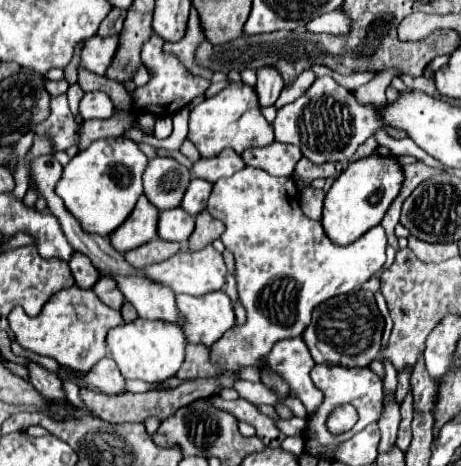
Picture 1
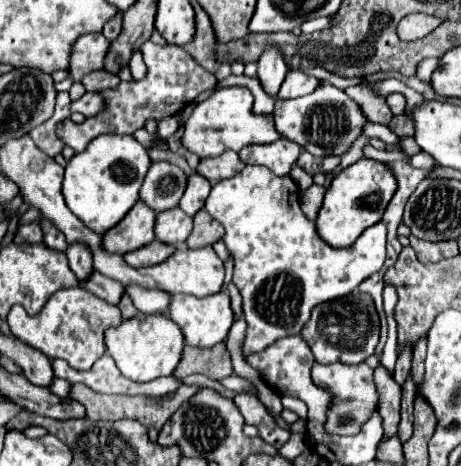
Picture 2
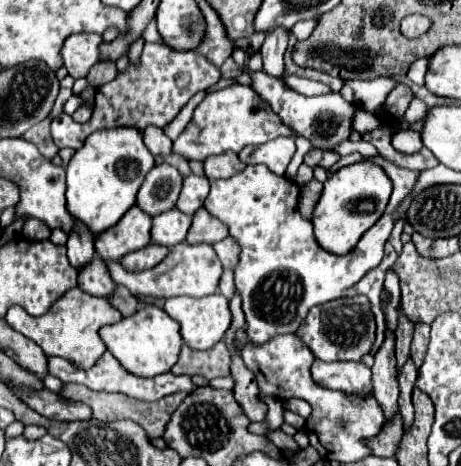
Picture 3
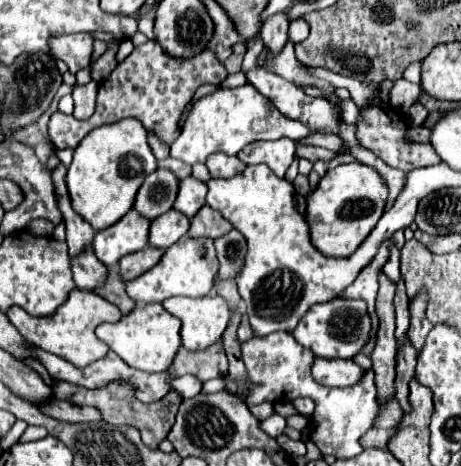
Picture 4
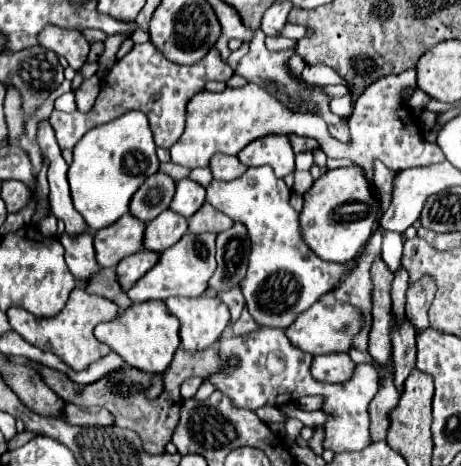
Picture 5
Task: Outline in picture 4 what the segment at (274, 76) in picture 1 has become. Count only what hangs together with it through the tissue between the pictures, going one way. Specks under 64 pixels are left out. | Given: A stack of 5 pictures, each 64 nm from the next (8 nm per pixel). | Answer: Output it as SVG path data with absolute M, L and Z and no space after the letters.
M282 12L270 16L260 28L260 38L262 38L270 56L280 54L288 42L288 20L286 20L286 16Z

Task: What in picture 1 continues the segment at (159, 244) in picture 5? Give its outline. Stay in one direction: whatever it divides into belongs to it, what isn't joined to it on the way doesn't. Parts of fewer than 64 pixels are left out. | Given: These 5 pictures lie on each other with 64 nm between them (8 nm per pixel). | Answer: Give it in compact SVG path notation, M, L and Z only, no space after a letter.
M172 208L160 212L158 236L170 242L186 242L194 230L194 216L184 212L182 208Z

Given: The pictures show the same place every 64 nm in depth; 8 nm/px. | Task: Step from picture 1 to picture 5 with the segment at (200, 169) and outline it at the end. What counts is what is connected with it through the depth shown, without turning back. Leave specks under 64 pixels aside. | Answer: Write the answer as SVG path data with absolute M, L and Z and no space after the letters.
M216 154L210 160L210 170L216 180L234 180L242 176L246 166L236 158L236 156L226 156L226 154Z

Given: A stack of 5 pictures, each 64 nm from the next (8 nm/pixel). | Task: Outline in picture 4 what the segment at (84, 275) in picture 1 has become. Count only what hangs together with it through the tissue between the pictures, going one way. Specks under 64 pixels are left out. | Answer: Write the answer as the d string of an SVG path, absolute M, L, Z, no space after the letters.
M60 164L54 172L52 172L52 180L58 192L58 206L60 212L64 216L66 222L66 242L68 242L68 254L70 256L80 256L80 252L84 252L84 248L88 248L92 244L94 238L94 228L88 226L88 222L84 218L80 218L72 206L70 206L70 198L68 198L68 190L66 190L66 168L64 164Z

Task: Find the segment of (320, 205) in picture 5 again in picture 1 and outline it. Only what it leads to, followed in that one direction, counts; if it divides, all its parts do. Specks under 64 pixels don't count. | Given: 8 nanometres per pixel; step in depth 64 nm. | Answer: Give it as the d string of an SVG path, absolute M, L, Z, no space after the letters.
M366 156L356 162L350 162L350 166L336 178L332 188L326 194L324 200L324 216L322 224L326 234L336 244L352 244L358 240L364 232L378 226L398 196L404 182L402 164L396 156Z

